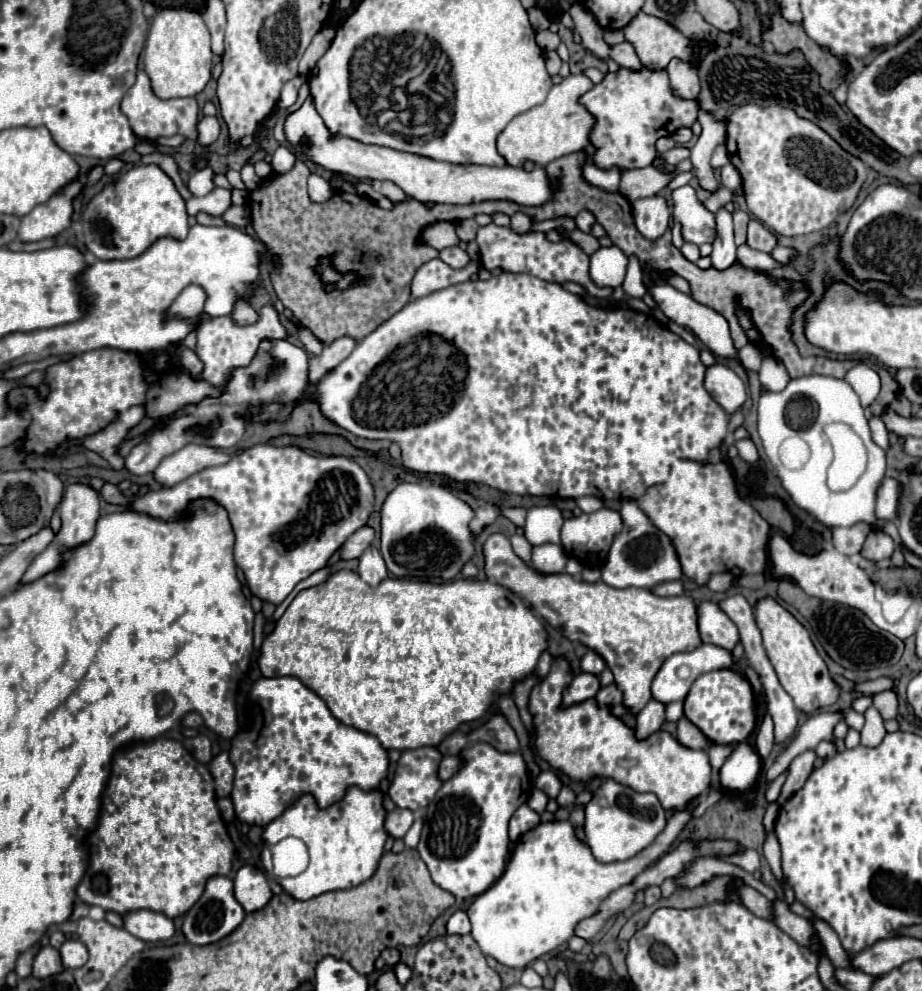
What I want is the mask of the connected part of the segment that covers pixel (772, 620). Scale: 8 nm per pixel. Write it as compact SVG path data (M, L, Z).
M765 596L757 602L755 620L757 620L757 626L761 630L763 646L767 650L767 656L769 656L769 660L771 660L775 672L777 672L777 678L779 678L781 686L785 688L785 692L793 698L797 710L799 712L813 712L817 708L835 704L835 700L839 696L839 690L833 684L833 680L827 672L827 666L825 666L823 658L819 656L817 648L813 646L805 626L799 624L797 618L791 612L787 612L771 596Z

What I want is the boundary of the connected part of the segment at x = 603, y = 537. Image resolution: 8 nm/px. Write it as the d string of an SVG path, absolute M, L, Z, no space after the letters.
M601 508L597 512L581 514L581 516L565 520L565 524L561 528L561 546L565 548L565 552L571 558L577 558L583 566L603 568L605 560L607 560L607 552L609 552L615 536L623 534L623 532L625 532L625 524L623 524L621 514L611 508Z

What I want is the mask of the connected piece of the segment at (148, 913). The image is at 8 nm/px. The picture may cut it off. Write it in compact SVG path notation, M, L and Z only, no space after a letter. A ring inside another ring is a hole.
M135 910L123 916L125 930L145 942L159 942L173 936L175 926L165 914L153 910Z

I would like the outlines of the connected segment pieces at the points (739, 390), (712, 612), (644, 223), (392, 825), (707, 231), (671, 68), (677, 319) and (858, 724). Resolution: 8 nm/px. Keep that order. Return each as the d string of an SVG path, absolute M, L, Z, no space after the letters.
M723 364L707 366L707 370L705 370L705 390L715 398L715 402L727 414L737 412L747 398L747 390L745 390L743 380L731 368L727 368Z
M715 602L699 604L699 634L705 644L721 646L723 650L731 652L739 644L739 630L737 626L719 610Z
M651 196L633 202L633 218L647 240L657 240L669 228L671 212L663 196Z
M395 808L393 812L387 814L385 820L385 828L393 838L403 838L407 834L407 830L411 828L411 824L415 822L415 816L411 810L405 808Z
M691 186L673 190L673 220L683 226L685 242L701 246L715 238L715 216L703 208Z
M673 58L667 66L667 74L671 80L671 88L681 98L697 98L699 94L699 78L693 64Z
M645 278L645 286L647 286L647 292L651 292L651 296L655 298L655 302L659 304L659 310L669 318L673 320L675 324L683 326L683 328L689 328L715 356L721 356L721 358L731 358L731 360L737 360L737 348L733 344L733 338L729 334L729 324L727 320L723 318L723 314L719 314L717 310L711 310L709 306L703 306L699 302L695 302L691 296L675 290L673 286L665 284L665 286L651 286L649 284L649 278Z
M847 708L847 710L841 710L841 712L843 712L843 716L845 716L845 722L847 722L847 726L849 726L849 728L853 728L853 730L857 730L857 732L863 728L863 722L865 722L863 714L859 714L859 712L851 710L851 708Z

